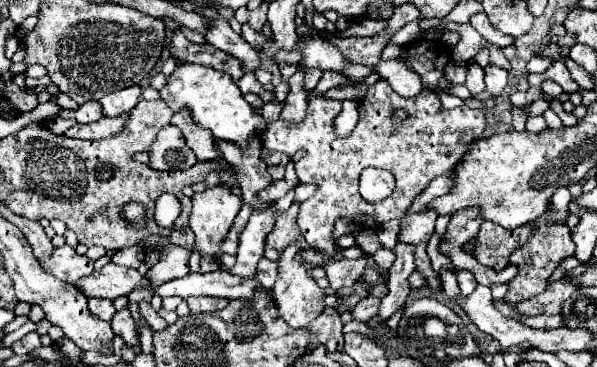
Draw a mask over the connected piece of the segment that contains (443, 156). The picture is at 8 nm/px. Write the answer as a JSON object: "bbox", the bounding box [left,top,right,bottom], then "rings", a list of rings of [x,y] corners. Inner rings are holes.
{"bbox":[261,80,486,257],"rings":[[[379,80],[377,84],[369,86],[367,96],[359,102],[359,116],[361,116],[359,124],[357,124],[357,128],[349,136],[337,136],[335,134],[333,122],[335,122],[339,112],[341,112],[341,102],[325,98],[323,94],[315,94],[315,96],[309,98],[305,120],[301,120],[295,126],[279,126],[279,120],[271,122],[271,124],[267,124],[267,130],[261,136],[265,148],[277,150],[277,152],[285,152],[287,156],[295,154],[301,148],[307,150],[307,154],[295,164],[297,178],[299,180],[323,180],[323,188],[319,186],[317,192],[309,200],[305,200],[301,204],[297,224],[299,224],[299,228],[301,228],[309,248],[311,250],[320,250],[320,252],[329,257],[334,257],[339,249],[338,245],[334,245],[335,242],[331,238],[333,224],[335,224],[337,218],[351,218],[353,222],[361,222],[363,226],[381,226],[385,222],[393,220],[393,218],[403,218],[407,208],[411,206],[413,198],[419,196],[429,186],[431,180],[435,180],[437,176],[449,172],[461,160],[461,156],[465,154],[467,146],[471,142],[475,142],[486,127],[486,118],[480,109],[470,109],[463,105],[452,110],[443,110],[439,96],[435,92],[431,92],[431,90],[425,90],[425,92],[421,92],[415,98],[401,98],[389,86],[387,80]],[[395,110],[405,110],[407,112],[407,118],[399,126],[395,126],[393,120],[391,120]],[[369,166],[389,170],[395,176],[395,180],[397,180],[393,194],[389,198],[377,202],[377,204],[365,202],[361,198],[361,194],[359,194],[359,174],[361,174],[361,170],[365,170]]]}

